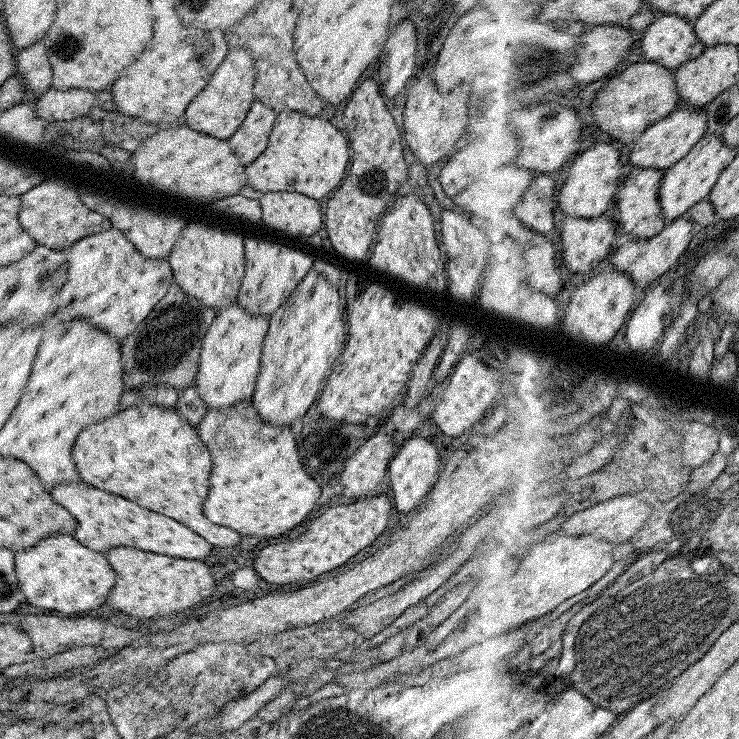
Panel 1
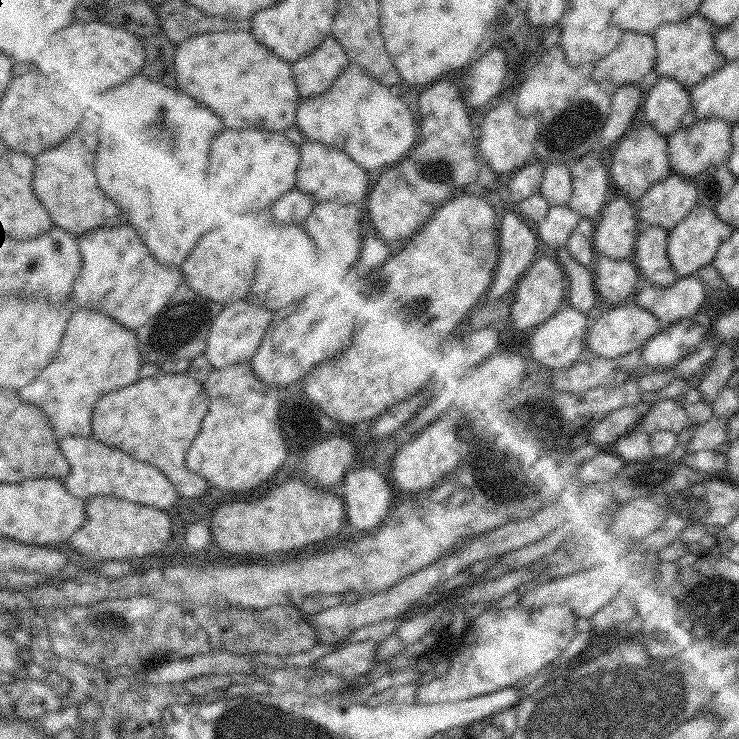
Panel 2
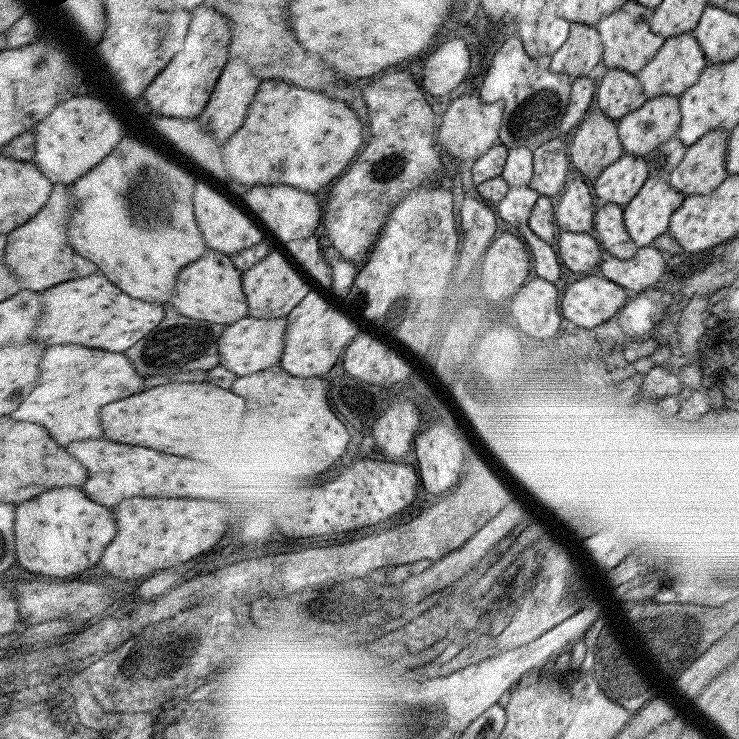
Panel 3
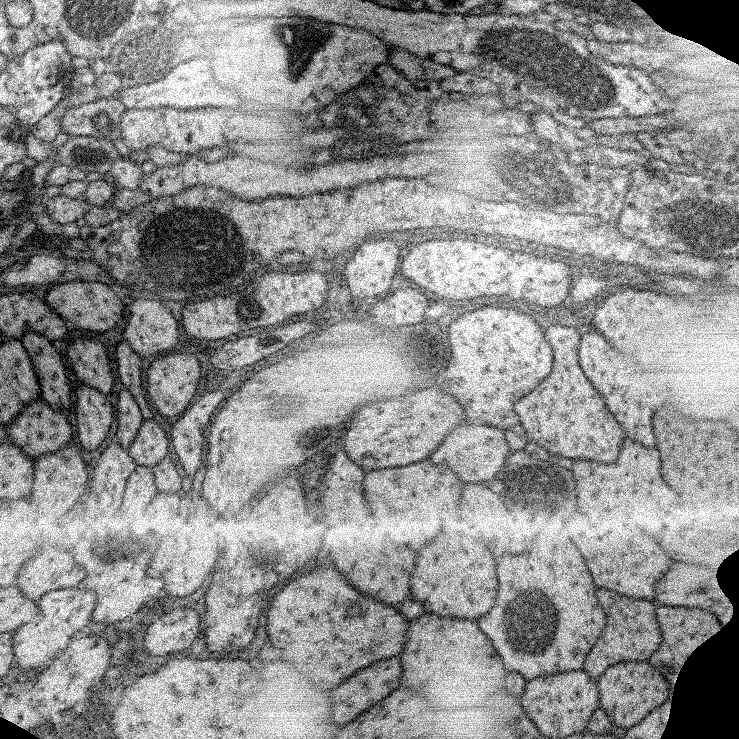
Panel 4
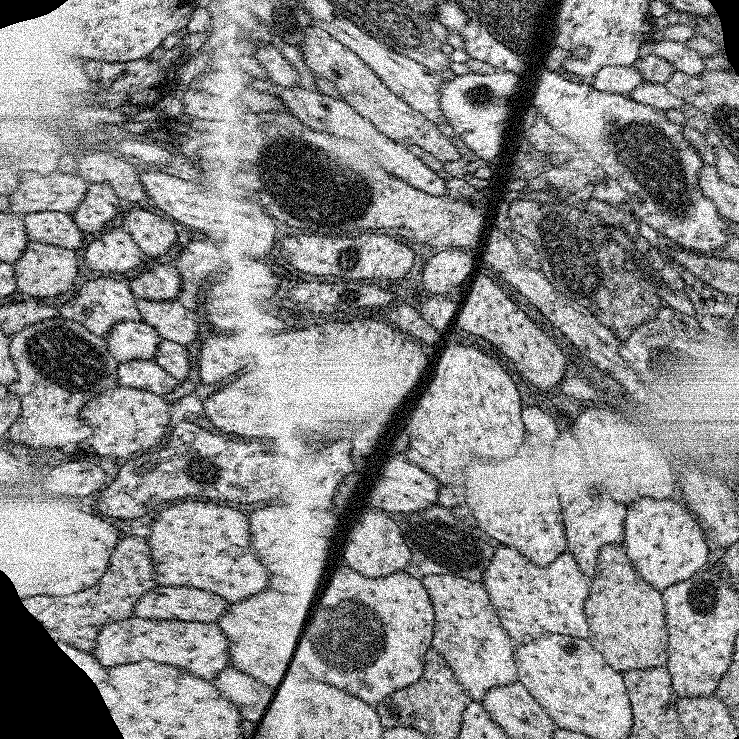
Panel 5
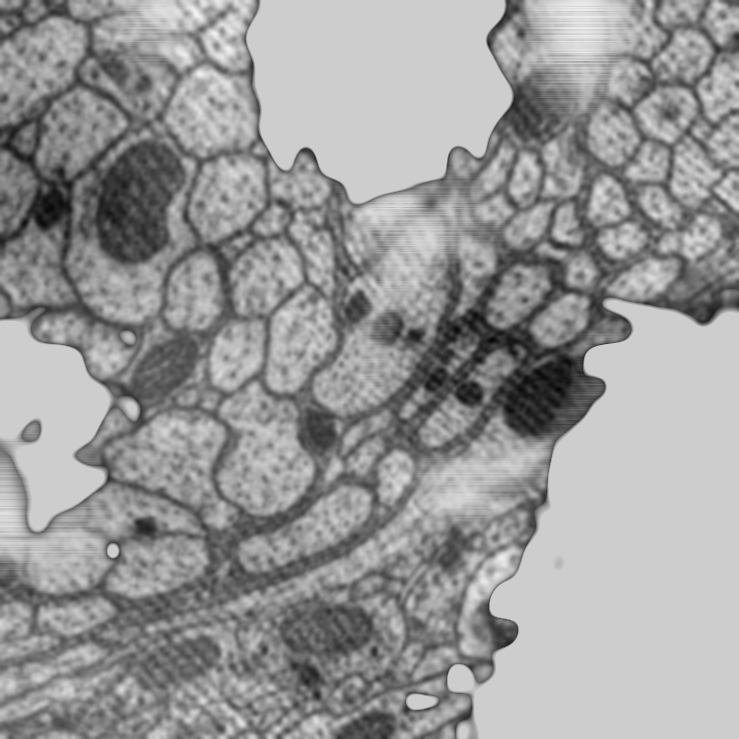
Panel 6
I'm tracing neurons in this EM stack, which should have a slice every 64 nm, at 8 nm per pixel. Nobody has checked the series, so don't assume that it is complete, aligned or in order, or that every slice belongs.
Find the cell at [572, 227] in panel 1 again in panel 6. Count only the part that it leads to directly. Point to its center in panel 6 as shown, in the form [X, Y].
[622, 241]

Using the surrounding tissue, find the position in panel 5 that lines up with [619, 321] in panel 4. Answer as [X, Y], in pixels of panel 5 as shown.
[598, 437]

